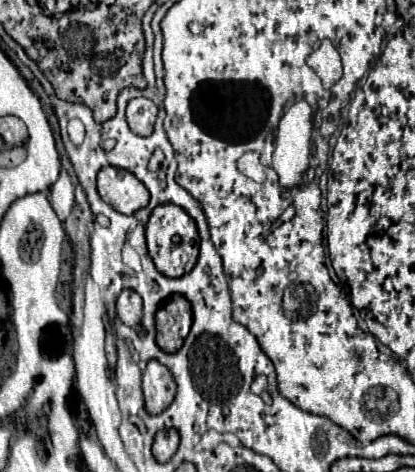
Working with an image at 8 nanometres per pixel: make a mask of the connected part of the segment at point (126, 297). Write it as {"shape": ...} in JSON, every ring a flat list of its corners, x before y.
{"shape":[[123,290,117,298,117,316,123,324,135,326,141,320,141,296,135,290]]}

